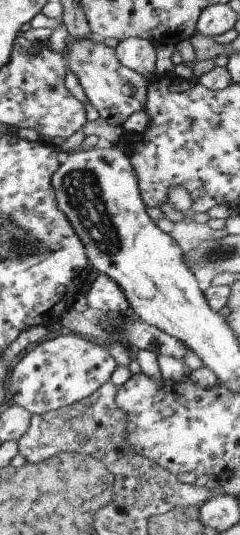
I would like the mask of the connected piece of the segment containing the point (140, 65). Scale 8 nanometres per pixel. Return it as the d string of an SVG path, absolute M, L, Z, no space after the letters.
M137 37L124 38L112 50L118 64L149 80L155 73L155 50L153 44Z

